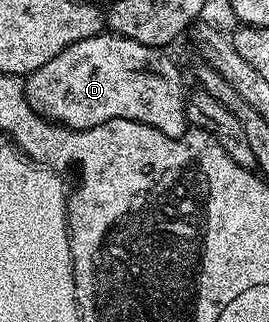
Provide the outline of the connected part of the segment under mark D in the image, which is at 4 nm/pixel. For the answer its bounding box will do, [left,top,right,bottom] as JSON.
[23,33,190,137]

